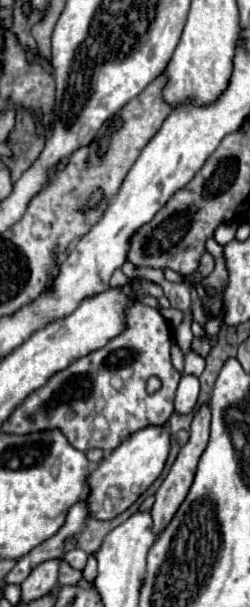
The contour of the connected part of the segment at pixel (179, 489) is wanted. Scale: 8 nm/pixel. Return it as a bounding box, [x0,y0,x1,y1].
[150,403,210,535]

